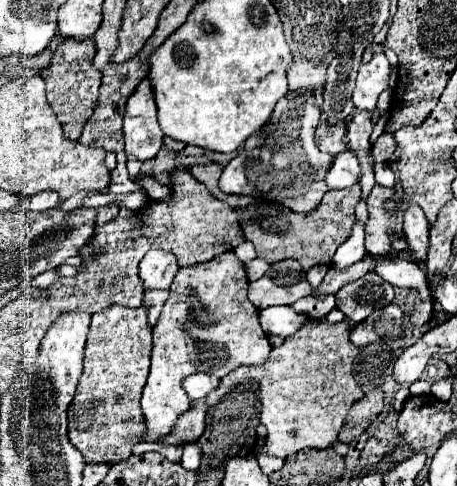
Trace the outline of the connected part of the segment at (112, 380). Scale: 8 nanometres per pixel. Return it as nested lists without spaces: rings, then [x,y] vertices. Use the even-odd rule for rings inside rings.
[[[107,307],[91,317],[87,347],[85,347],[85,369],[79,379],[77,395],[69,407],[69,439],[83,453],[87,463],[121,463],[129,459],[131,449],[139,443],[139,431],[143,431],[141,413],[141,391],[149,375],[149,355],[151,355],[151,327],[147,323],[147,311],[127,309],[127,307]]]

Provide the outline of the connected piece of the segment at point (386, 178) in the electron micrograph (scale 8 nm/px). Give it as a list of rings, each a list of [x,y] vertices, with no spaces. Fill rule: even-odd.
[[[375,163],[375,181],[383,187],[391,187],[395,183],[393,171],[385,163]]]

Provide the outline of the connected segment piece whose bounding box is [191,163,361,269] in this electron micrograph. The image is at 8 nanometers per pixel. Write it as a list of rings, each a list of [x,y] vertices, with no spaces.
[[[215,163],[193,165],[191,171],[193,171],[195,179],[211,191],[213,197],[229,203],[235,209],[235,213],[239,215],[239,223],[241,223],[245,237],[255,245],[257,257],[265,259],[269,263],[281,261],[281,259],[297,259],[303,269],[311,269],[315,263],[329,265],[337,247],[343,241],[347,241],[347,237],[351,235],[351,229],[355,225],[355,207],[361,201],[359,185],[349,187],[349,189],[329,191],[329,193],[325,193],[319,207],[313,209],[311,213],[295,213],[295,211],[283,207],[281,203],[267,203],[265,199],[221,193],[217,187],[221,167]]]

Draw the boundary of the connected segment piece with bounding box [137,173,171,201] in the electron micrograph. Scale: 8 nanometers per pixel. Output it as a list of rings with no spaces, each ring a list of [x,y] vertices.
[[[139,173],[137,183],[141,185],[141,189],[145,189],[149,193],[151,199],[155,199],[155,201],[171,201],[171,189],[165,183],[157,181],[155,177]]]

